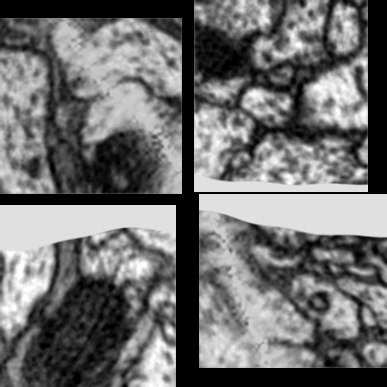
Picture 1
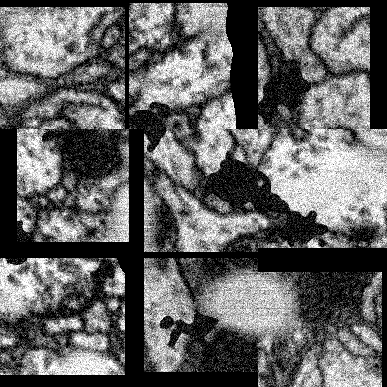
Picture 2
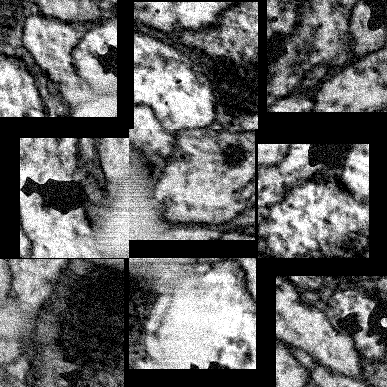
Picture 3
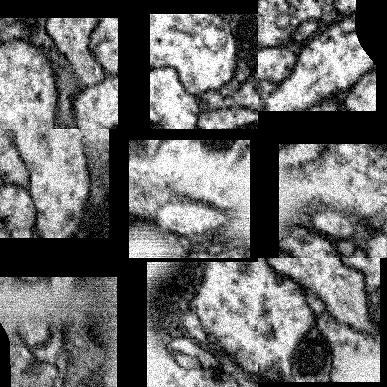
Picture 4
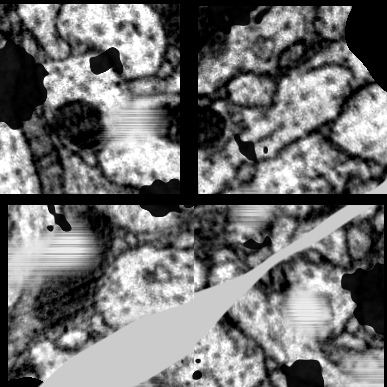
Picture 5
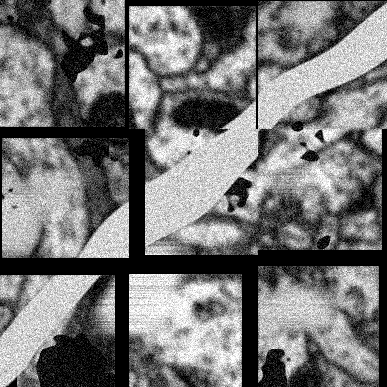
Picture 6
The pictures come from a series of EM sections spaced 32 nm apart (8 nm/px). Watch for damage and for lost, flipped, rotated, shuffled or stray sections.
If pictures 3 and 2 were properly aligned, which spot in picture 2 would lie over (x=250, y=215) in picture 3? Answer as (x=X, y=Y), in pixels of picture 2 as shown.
(x=86, y=70)

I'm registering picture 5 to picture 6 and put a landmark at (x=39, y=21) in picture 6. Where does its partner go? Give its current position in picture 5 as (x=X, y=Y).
(x=9, y=26)

